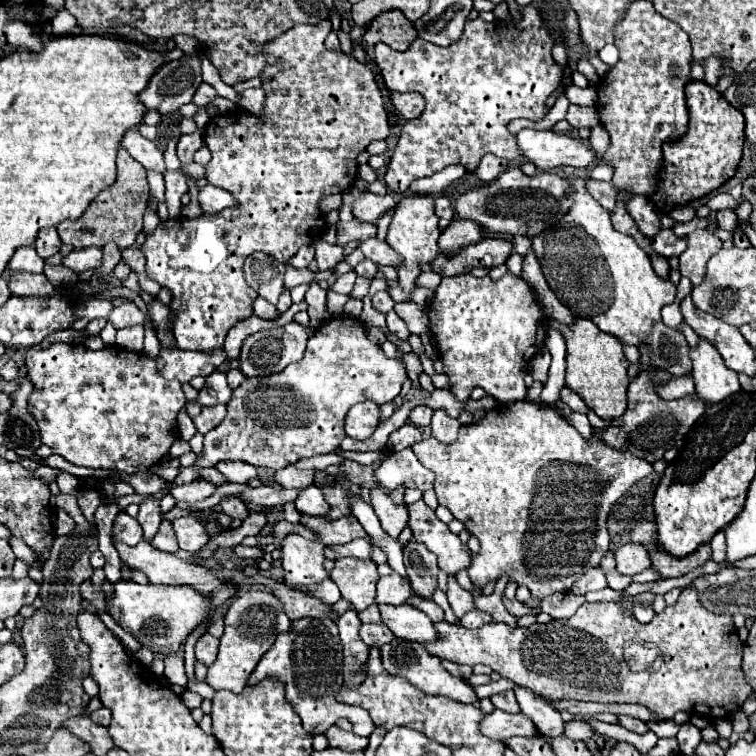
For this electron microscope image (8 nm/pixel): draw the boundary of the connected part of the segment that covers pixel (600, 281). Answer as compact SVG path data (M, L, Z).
M568 177L568 183L572 189L568 195L572 199L570 211L560 219L556 229L544 235L546 241L532 241L550 289L576 317L590 319L604 333L624 339L622 343L650 343L658 367L672 375L690 373L690 347L682 331L664 327L660 319L660 309L676 297L676 285L670 279L658 279L646 251L630 235L612 227L608 211L588 193L586 179Z

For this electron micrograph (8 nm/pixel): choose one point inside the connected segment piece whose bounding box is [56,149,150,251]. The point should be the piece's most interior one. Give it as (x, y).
(116, 214)

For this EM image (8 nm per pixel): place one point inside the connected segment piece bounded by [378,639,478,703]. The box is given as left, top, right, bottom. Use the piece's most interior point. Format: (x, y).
(407, 659)

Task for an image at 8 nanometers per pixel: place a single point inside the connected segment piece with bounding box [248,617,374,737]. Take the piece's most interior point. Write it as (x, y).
(310, 655)

